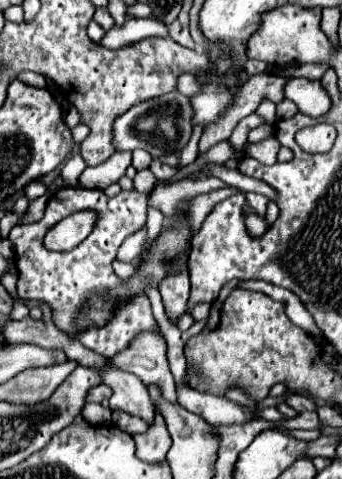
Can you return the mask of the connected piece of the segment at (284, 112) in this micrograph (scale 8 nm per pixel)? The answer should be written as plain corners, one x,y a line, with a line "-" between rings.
283,100
283,102
279,102
277,104
277,118
281,120
281,118
291,118
291,116
295,116
299,110
297,110
297,106
291,102
291,100

